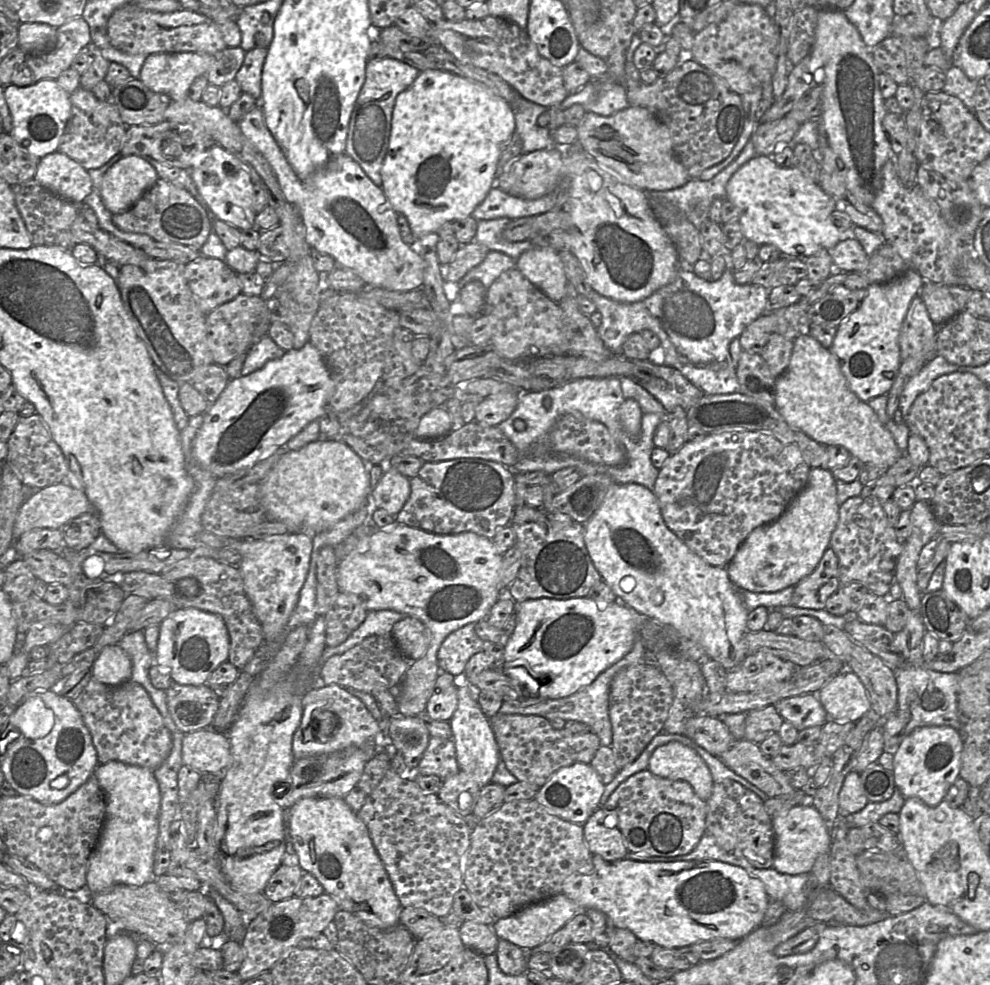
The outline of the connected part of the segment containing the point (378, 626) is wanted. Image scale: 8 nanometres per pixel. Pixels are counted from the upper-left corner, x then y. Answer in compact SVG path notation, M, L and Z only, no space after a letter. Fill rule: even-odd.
M394 610L368 611L364 622L343 643L335 647L325 647L321 656L321 663L333 655L340 655L347 652L369 636L390 636L394 624L404 616Z

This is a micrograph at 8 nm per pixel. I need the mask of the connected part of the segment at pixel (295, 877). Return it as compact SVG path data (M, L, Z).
M281 864L269 878L262 892L271 902L280 902L295 896L304 871L299 865Z

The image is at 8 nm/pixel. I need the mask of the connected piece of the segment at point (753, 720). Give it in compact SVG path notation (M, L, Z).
M774 705L750 711L746 713L744 739L759 744L778 733L783 722Z

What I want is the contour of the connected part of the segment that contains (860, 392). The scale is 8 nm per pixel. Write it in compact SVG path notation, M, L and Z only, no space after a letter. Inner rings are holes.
M909 269L897 278L869 286L865 298L837 327L831 348L850 389L864 402L890 391L901 365L899 336L910 304L924 284L924 278Z

